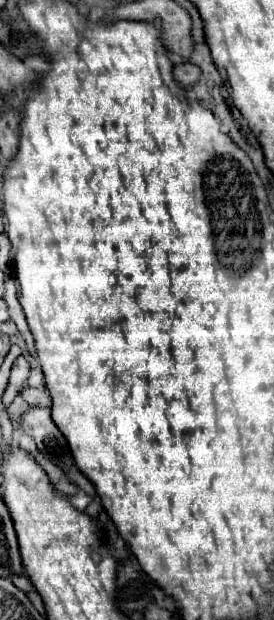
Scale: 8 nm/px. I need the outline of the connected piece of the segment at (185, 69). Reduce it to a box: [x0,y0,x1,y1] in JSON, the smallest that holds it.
[174,63,200,87]

